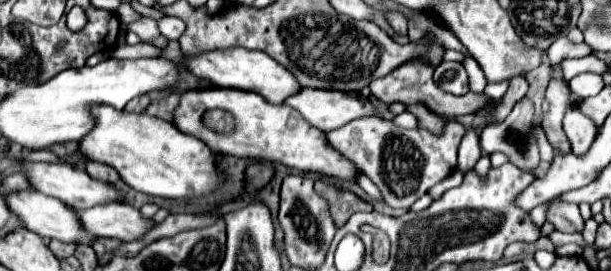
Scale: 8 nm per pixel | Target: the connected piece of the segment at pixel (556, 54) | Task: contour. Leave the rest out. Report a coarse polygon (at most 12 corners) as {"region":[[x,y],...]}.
{"region":[[565,36],[557,38],[547,58],[559,64],[565,58],[581,58],[593,50],[583,44],[573,44]]}

